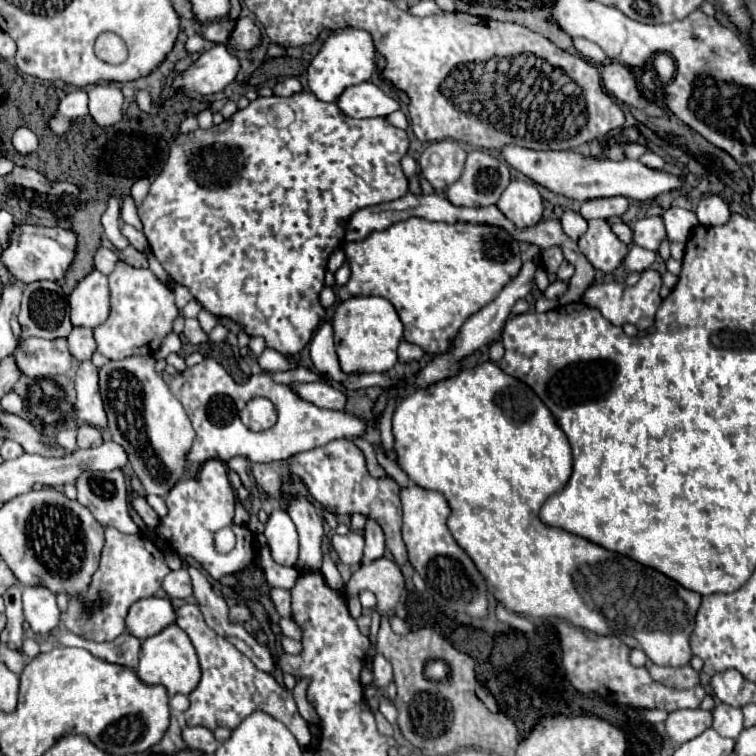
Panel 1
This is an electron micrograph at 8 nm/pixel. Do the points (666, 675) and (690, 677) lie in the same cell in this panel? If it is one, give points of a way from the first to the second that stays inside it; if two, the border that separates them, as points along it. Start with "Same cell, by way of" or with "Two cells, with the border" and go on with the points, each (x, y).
Same cell, by way of (678, 679)

